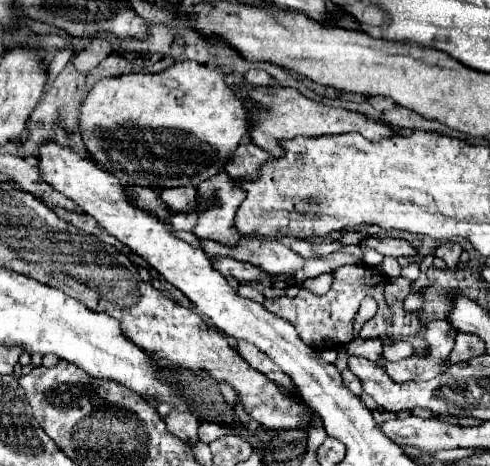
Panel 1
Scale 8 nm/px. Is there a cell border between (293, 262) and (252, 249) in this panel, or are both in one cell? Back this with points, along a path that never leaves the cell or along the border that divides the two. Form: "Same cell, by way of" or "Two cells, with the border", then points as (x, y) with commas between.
Same cell, by way of (280, 264)

